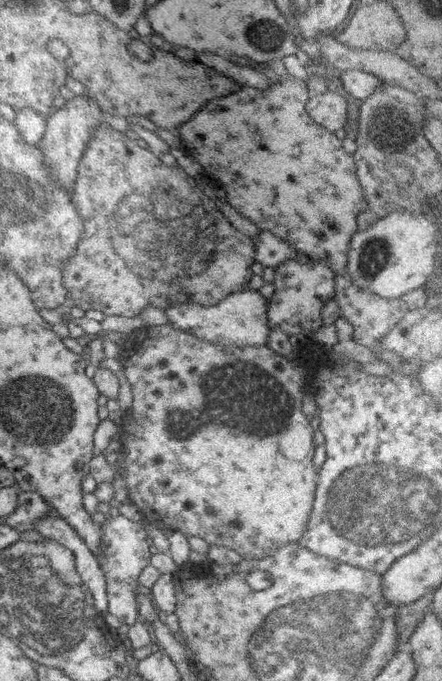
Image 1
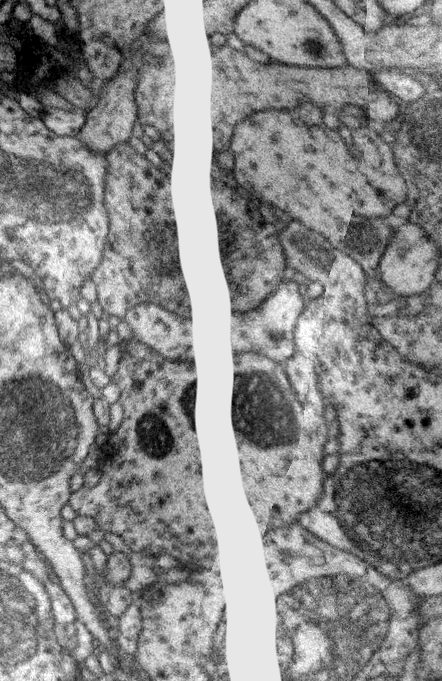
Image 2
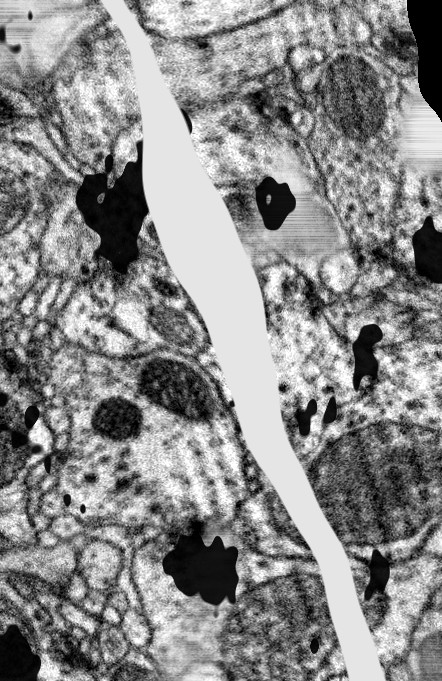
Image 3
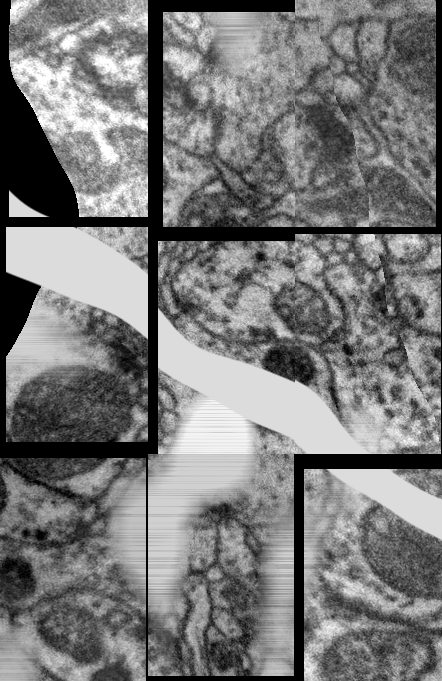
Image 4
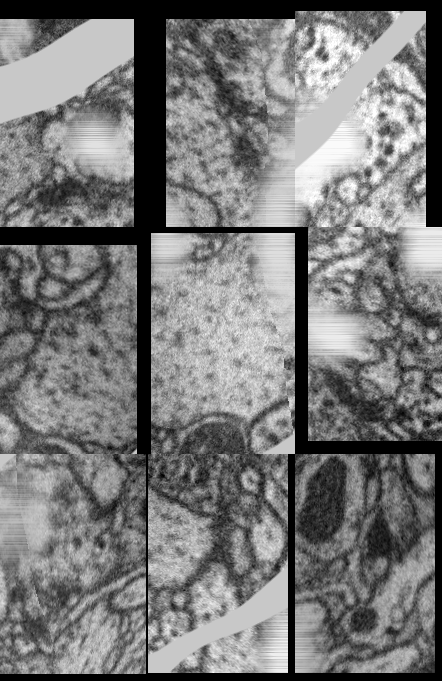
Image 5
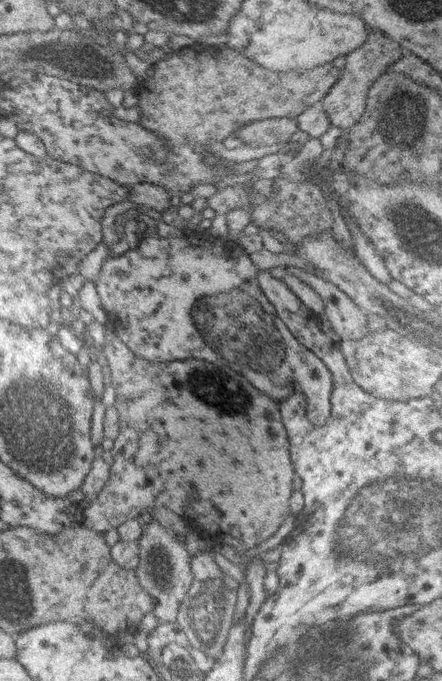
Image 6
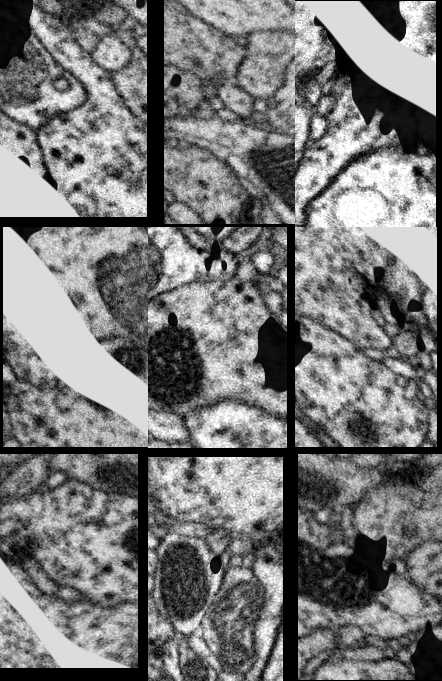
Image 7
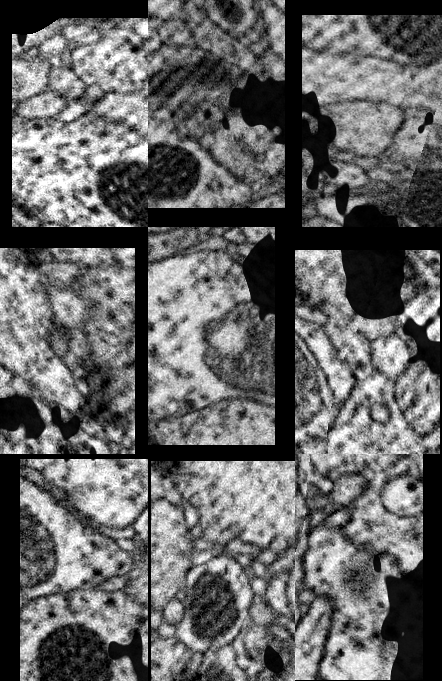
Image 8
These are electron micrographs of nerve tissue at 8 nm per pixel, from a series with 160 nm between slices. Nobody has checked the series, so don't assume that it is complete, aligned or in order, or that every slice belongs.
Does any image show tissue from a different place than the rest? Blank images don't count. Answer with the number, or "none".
5

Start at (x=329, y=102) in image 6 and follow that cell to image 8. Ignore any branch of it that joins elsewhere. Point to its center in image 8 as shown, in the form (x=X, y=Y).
(x=362, y=127)

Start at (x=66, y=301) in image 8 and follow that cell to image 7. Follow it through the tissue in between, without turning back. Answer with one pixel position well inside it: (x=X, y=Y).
(x=401, y=282)

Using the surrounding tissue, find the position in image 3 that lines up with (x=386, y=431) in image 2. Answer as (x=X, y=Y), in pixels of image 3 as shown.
(x=346, y=406)

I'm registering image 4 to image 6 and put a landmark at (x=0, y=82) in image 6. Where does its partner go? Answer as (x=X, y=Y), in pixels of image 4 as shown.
(x=70, y=38)

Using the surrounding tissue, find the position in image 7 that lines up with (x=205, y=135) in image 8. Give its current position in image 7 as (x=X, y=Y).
(x=401, y=556)

